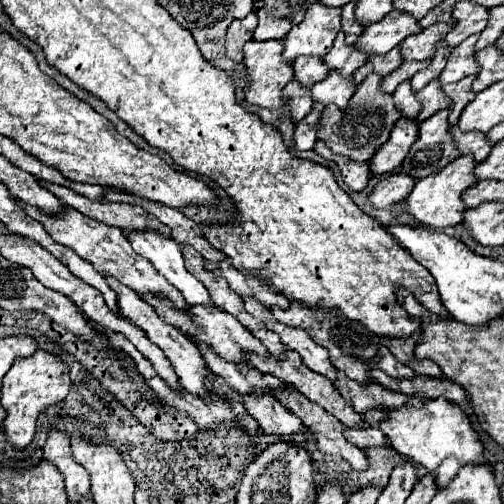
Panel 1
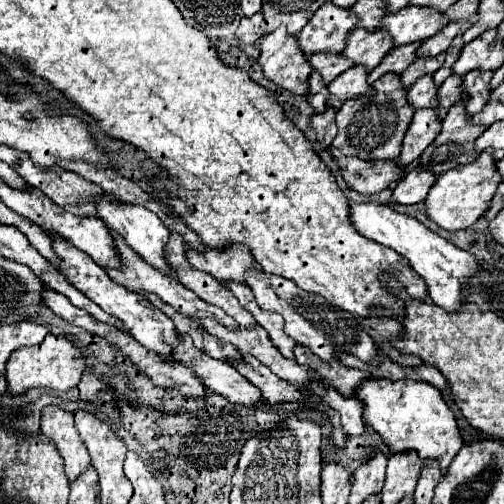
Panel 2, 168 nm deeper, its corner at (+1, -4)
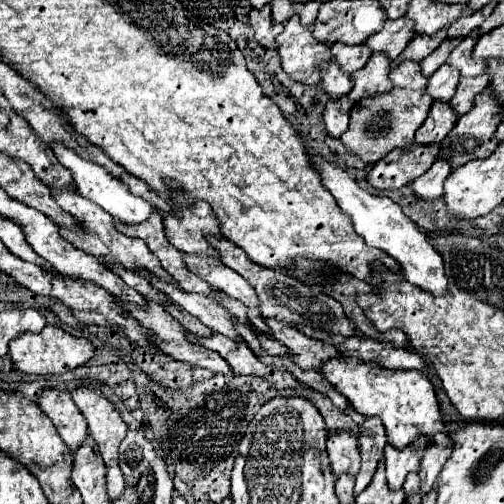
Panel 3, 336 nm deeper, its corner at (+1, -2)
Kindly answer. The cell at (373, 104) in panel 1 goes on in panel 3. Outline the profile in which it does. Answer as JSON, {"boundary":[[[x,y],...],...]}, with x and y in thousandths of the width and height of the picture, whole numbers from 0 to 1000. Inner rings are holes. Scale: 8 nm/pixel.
{"boundary":[[[798,121],[794,129],[786,129],[774,141],[774,161],[782,165],[778,181],[762,185],[762,188],[746,188],[746,192],[722,192],[714,196],[698,216],[694,216],[694,244],[690,256],[679,264],[675,280],[687,292],[687,300],[694,308],[714,312],[726,323],[746,323],[750,315],[758,315],[762,308],[770,308],[778,296],[798,296],[798,292],[813,292],[821,284],[821,264],[825,256],[837,248],[837,240],[849,228],[849,216],[857,208],[853,188],[845,185],[845,153],[833,149],[833,129],[821,121]]]}

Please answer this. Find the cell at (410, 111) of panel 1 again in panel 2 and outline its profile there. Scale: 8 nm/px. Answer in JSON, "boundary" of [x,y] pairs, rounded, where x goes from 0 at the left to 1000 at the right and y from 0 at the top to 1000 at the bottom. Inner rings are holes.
{"boundary":[[[857,149],[833,153],[810,181],[810,200],[821,208],[821,216],[841,216],[841,212],[869,212],[869,173],[857,161]]]}

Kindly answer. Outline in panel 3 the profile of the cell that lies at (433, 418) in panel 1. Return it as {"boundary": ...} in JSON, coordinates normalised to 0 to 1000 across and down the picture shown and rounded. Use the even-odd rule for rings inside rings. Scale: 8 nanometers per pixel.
{"boundary":[[[675,708],[643,720],[639,744],[710,819],[722,827],[754,827],[766,847],[770,879],[790,891],[813,883],[829,867],[845,867],[857,879],[865,859],[889,863],[861,768],[833,736],[770,736],[746,720],[718,720],[706,708]]]}

